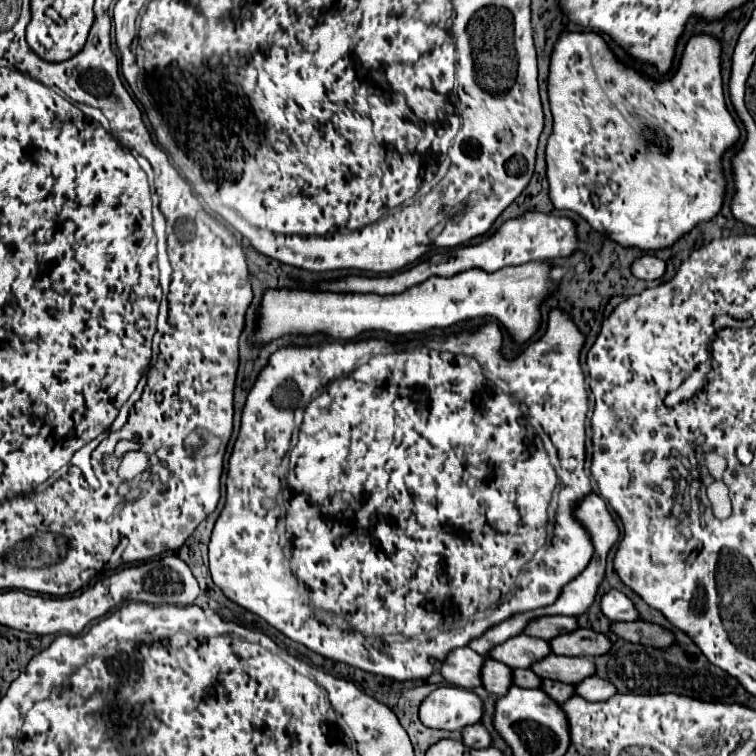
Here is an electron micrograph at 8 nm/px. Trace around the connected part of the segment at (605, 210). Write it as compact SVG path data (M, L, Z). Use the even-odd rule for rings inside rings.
M562 32L562 36L556 40L554 50L550 54L550 76L548 76L548 96L550 96L554 126L552 126L552 134L548 136L548 144L546 144L546 176L548 176L548 184L550 184L548 196L550 196L550 202L554 204L554 208L576 212L596 232L608 236L610 240L614 240L626 248L640 248L644 252L670 248L684 234L688 234L696 224L708 222L714 216L718 216L718 212L722 210L722 204L724 204L724 196L726 196L726 178L724 178L724 170L722 170L722 156L740 138L740 128L738 128L736 120L732 118L732 114L728 112L726 100L724 100L720 56L722 56L722 42L716 36L692 34L684 46L684 52L680 56L678 68L672 74L672 78L652 80L646 74L636 72L634 68L620 62L600 34L596 34L596 32Z

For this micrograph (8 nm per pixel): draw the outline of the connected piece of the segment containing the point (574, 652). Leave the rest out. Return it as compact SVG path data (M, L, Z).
M574 630L570 634L562 634L554 640L550 640L554 654L566 654L566 656L604 656L610 652L612 642L606 634L594 632L594 630Z

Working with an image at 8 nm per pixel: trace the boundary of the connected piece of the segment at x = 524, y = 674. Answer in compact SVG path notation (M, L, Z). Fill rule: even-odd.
M514 670L514 684L520 688L540 688L542 678L538 678L532 670Z

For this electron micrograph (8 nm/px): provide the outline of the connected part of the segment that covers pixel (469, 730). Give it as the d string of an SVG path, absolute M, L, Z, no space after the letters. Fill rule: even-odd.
M472 724L462 730L462 742L470 748L488 748L492 744L492 736L484 724Z

